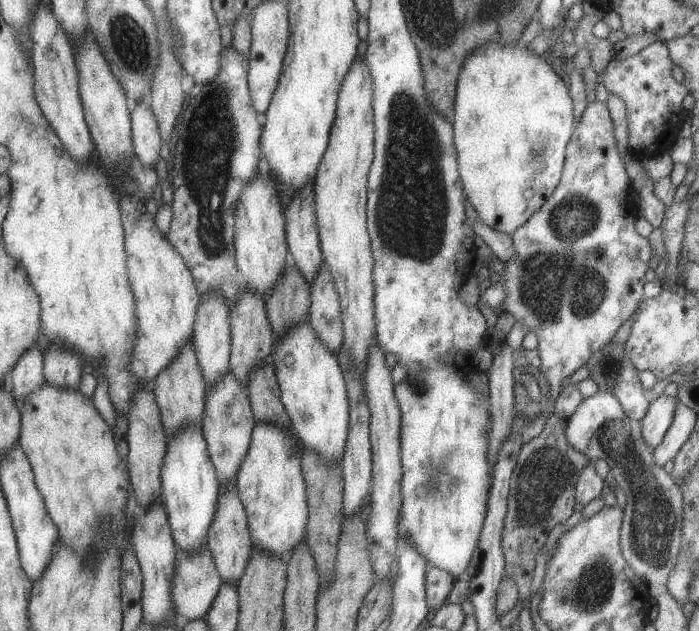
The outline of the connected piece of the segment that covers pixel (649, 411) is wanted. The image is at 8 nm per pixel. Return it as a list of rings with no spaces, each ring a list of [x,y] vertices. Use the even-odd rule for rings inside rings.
[[[663,394],[659,395],[655,400],[651,400],[646,408],[641,422],[641,438],[645,440],[645,444],[653,449],[669,428],[672,422],[673,413],[675,412],[675,404],[677,397],[669,397]]]

